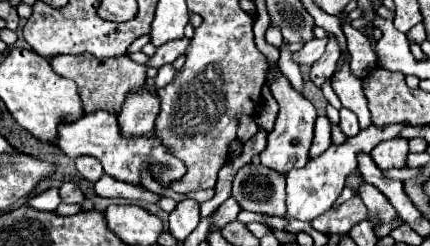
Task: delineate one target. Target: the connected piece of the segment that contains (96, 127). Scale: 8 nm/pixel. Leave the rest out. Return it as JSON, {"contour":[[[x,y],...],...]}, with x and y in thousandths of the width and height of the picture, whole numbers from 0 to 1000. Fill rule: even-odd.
{"contour":[[[219,451],[195,467],[186,492],[163,500],[163,508],[140,508],[135,533],[135,573],[130,589],[163,638],[177,646],[186,630],[205,630],[219,638],[237,663],[242,703],[302,744],[302,752],[326,752],[326,695],[340,687],[349,711],[358,671],[372,671],[372,720],[367,744],[377,760],[395,760],[405,736],[414,736],[423,711],[433,711],[433,671],[428,654],[419,654],[414,638],[405,638],[363,549],[284,549],[279,508],[274,508],[274,467],[256,459],[256,451]]]}

